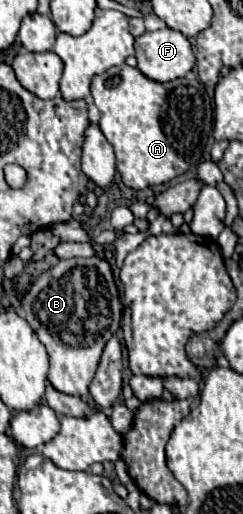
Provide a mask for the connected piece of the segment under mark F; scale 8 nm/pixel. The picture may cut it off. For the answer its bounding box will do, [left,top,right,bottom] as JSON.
[134,28,196,82]

